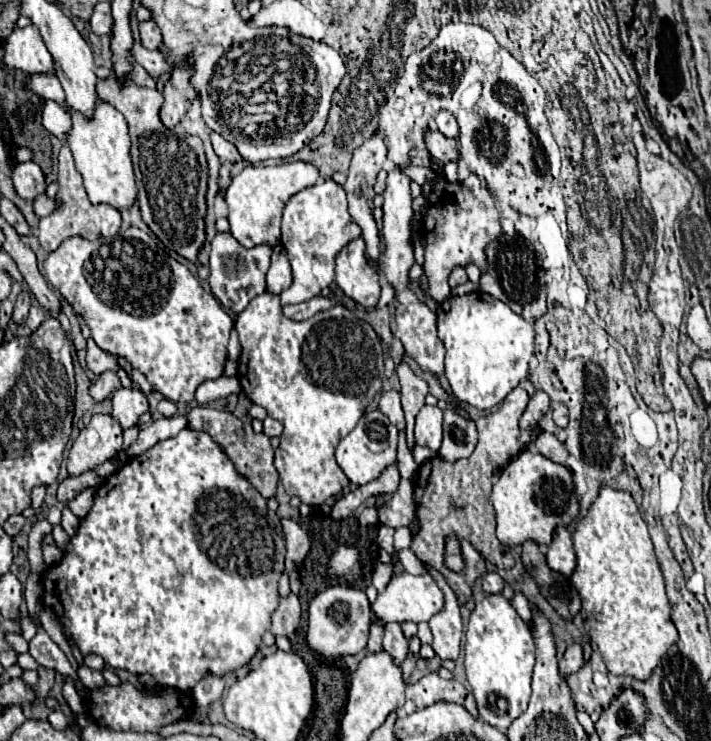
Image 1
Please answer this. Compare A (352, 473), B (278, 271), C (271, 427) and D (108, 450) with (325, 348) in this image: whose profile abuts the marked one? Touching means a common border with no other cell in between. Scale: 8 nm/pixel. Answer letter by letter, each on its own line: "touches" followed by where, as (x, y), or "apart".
A: touches (338, 444)
B: touches (272, 293)
C: touches (278, 421)
D: apart

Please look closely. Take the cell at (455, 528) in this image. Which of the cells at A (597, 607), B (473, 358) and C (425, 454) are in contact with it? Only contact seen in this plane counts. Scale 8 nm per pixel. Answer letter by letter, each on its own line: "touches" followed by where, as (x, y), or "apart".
A: apart
B: touches (506, 396)
C: touches (428, 460)

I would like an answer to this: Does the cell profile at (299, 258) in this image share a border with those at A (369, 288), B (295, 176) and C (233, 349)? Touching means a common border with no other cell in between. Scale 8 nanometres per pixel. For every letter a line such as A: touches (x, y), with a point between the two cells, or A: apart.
A: touches (336, 256)
B: touches (286, 204)
C: apart

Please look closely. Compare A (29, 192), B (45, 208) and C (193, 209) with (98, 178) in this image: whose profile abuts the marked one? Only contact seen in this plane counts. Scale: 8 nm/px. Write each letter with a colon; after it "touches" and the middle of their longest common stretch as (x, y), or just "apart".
A: apart
B: apart
C: touches (129, 142)

